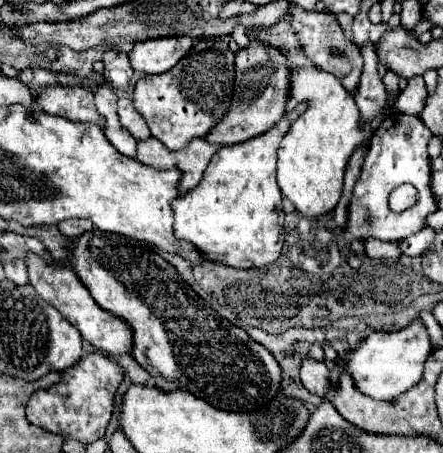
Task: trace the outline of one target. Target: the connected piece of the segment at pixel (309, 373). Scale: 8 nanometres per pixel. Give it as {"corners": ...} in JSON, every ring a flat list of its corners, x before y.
{"corners":[[305,357,301,361,301,383,307,391,325,397,327,387,329,387,329,369,325,367,323,361]]}

